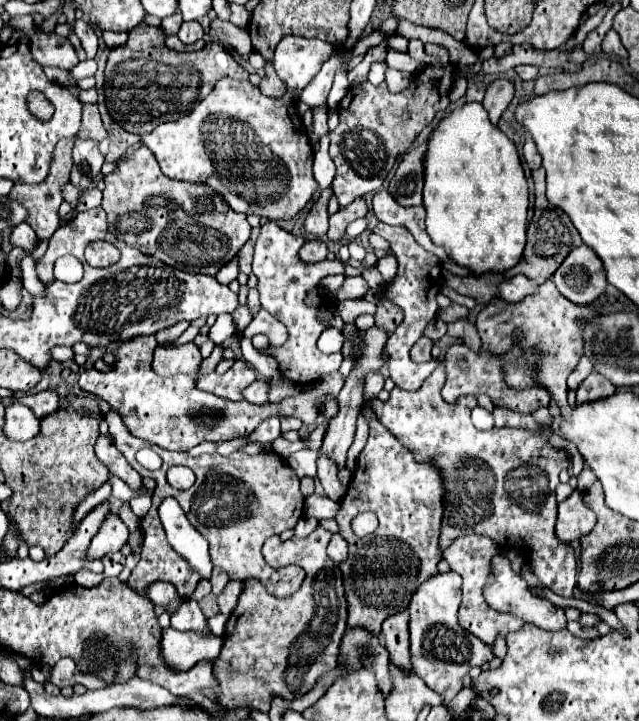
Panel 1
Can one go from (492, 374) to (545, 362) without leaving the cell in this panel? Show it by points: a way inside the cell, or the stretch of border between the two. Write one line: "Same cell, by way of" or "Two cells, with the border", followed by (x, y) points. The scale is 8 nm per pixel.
Two cells, with the border (502, 365), (505, 382), (512, 389), (526, 390), (537, 386), (542, 387)

